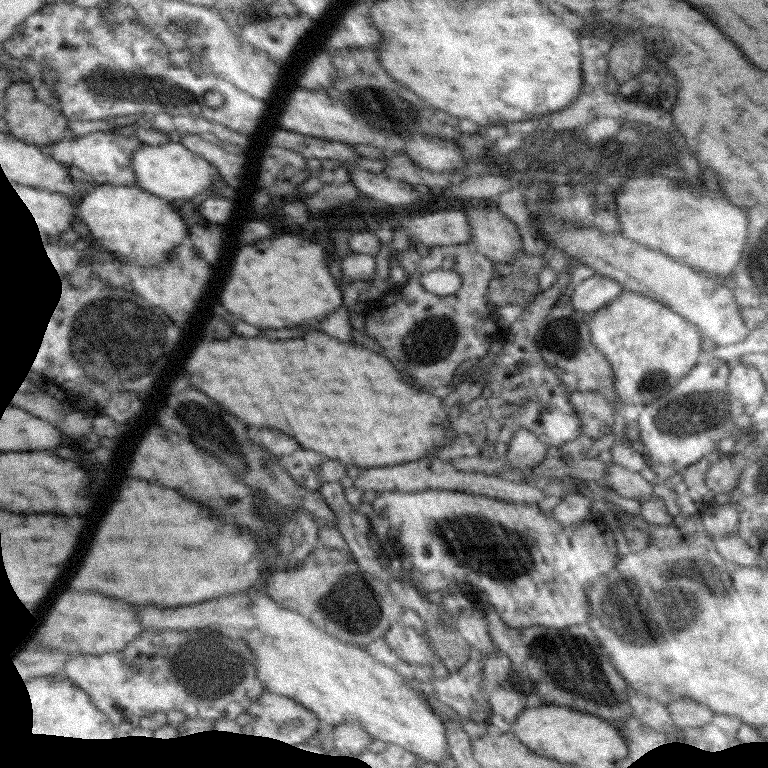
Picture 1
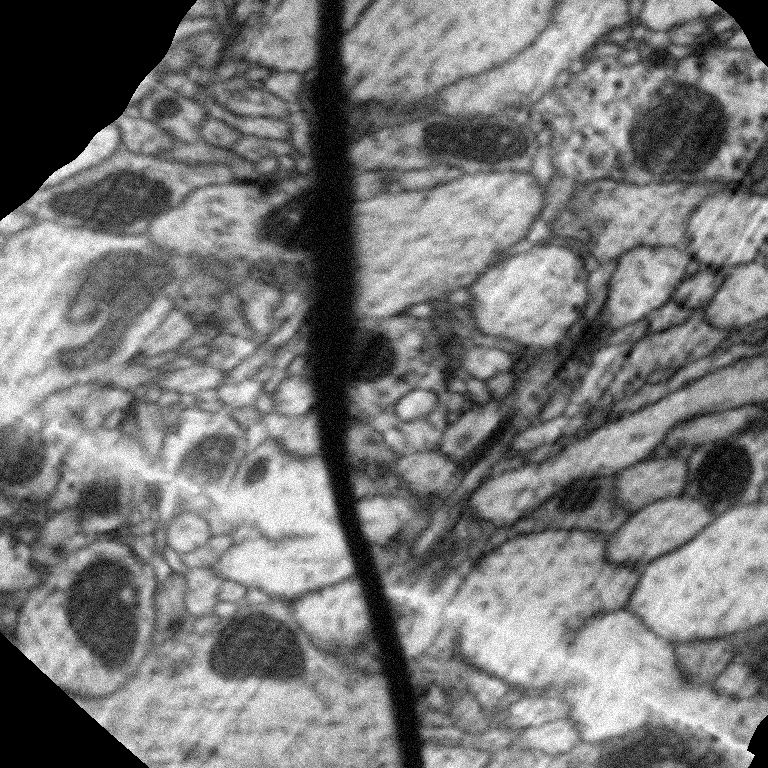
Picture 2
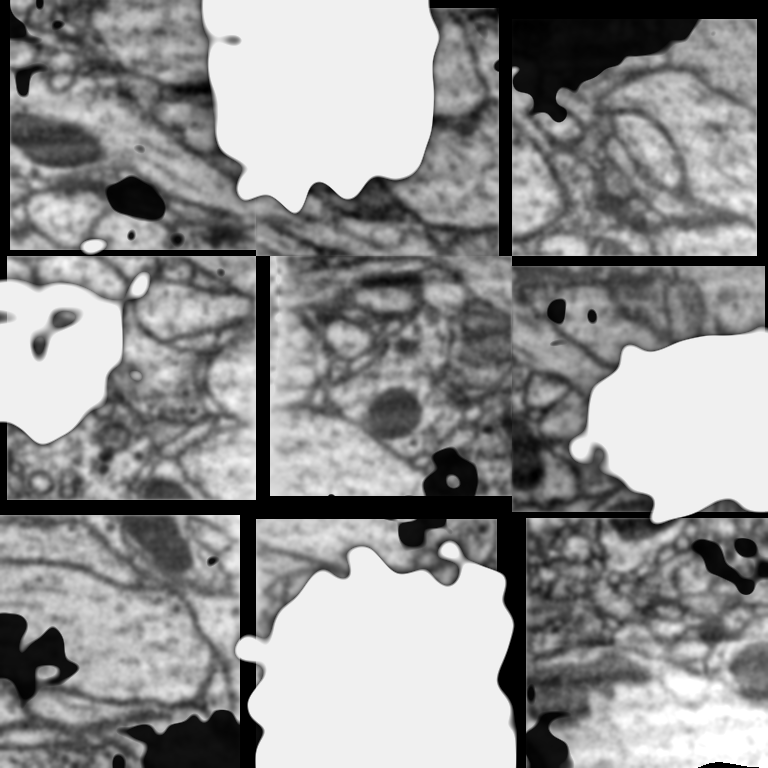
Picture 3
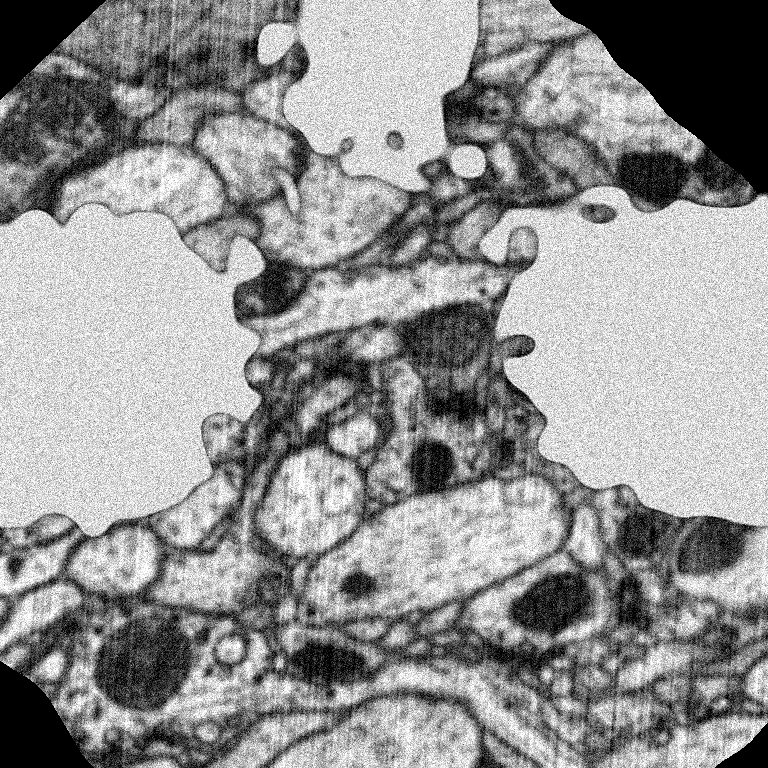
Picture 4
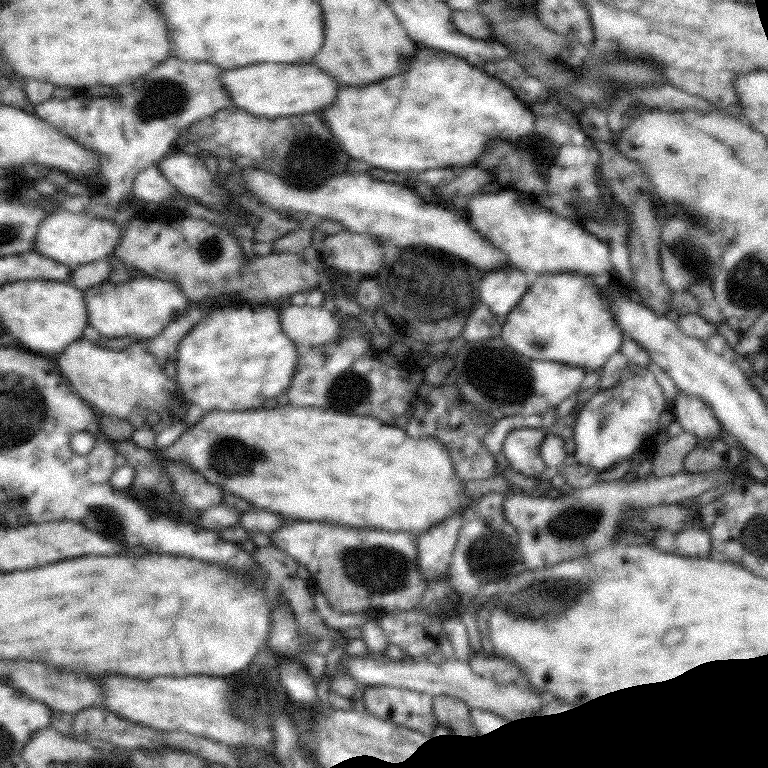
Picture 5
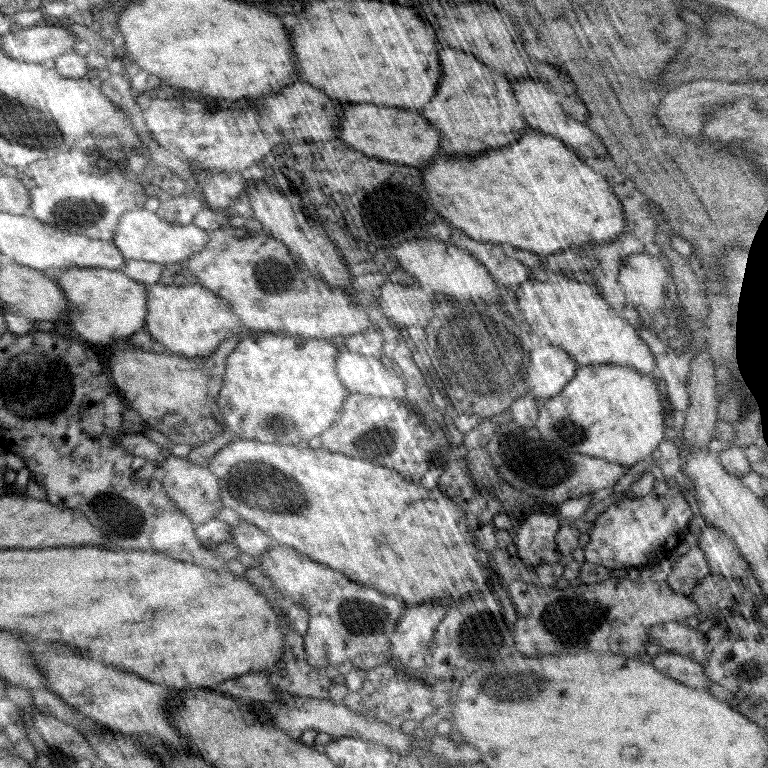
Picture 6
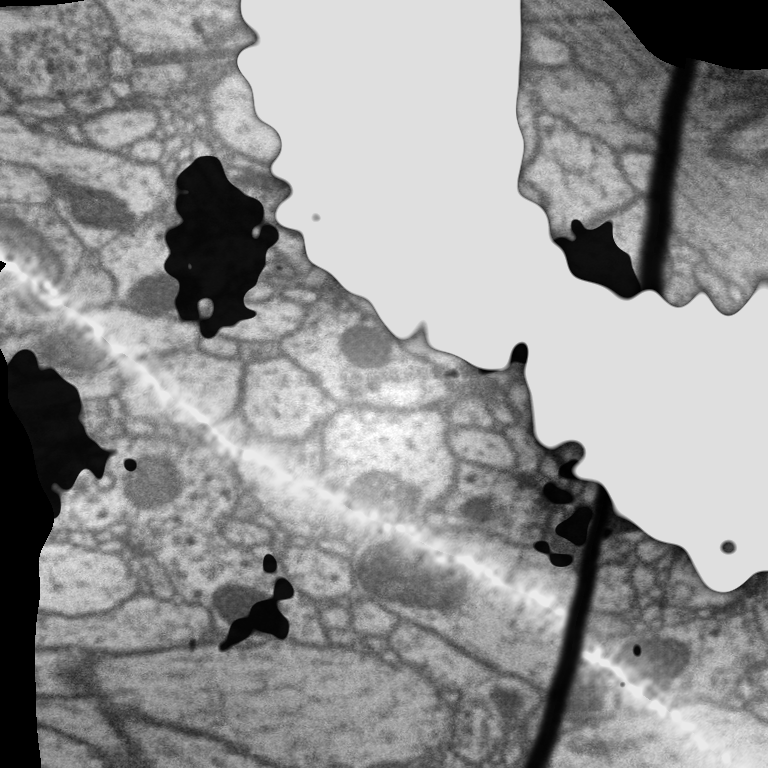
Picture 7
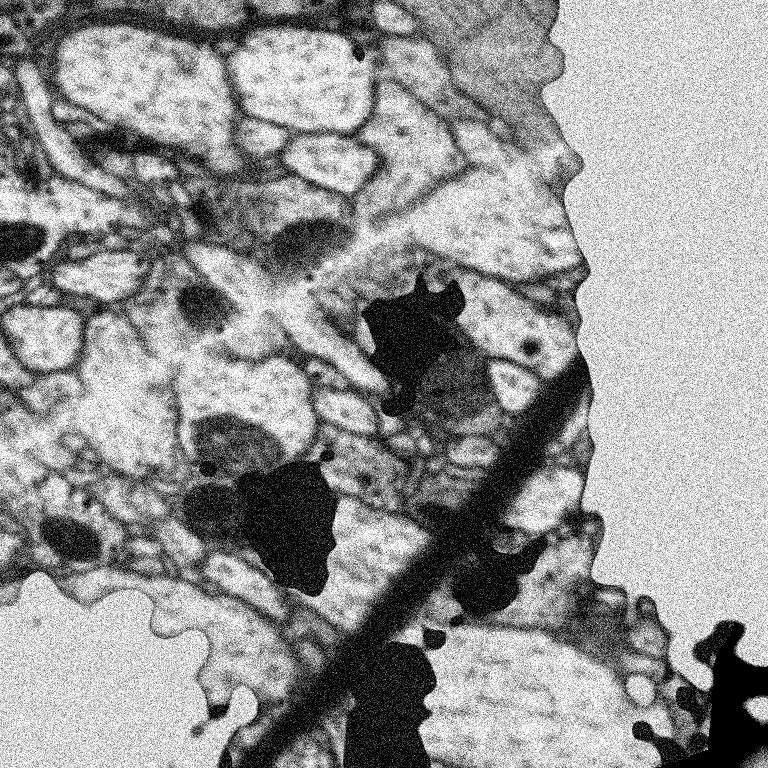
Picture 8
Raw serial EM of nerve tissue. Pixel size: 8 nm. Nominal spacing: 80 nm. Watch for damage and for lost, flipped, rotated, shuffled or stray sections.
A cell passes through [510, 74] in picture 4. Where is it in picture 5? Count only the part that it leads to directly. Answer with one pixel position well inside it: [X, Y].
[668, 96]

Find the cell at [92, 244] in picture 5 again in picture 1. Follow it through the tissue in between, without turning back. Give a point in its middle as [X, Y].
[171, 172]

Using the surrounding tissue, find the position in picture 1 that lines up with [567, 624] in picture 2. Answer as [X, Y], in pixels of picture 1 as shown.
[481, 21]

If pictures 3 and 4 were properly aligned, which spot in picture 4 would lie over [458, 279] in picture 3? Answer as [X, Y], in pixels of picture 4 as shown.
[386, 321]

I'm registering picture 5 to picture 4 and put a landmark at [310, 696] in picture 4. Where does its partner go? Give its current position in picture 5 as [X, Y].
[128, 526]

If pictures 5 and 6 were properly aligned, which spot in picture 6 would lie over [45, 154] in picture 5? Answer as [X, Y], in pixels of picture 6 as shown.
[132, 146]

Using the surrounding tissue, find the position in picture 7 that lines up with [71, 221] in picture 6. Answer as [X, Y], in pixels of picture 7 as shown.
[152, 304]

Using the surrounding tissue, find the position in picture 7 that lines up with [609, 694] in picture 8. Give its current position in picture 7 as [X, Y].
[766, 754]

